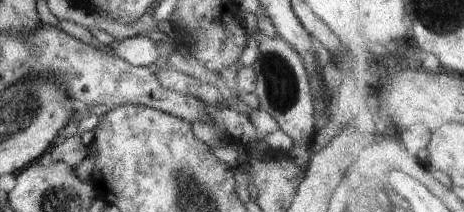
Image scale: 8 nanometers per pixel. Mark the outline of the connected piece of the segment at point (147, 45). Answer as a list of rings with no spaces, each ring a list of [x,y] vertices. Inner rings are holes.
[[[135,35],[130,38],[119,39],[111,44],[111,49],[117,58],[125,60],[132,66],[155,68],[155,63],[161,57],[168,60],[172,53],[163,55],[158,43],[145,35]]]

